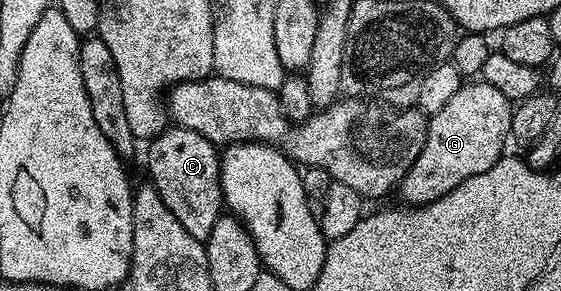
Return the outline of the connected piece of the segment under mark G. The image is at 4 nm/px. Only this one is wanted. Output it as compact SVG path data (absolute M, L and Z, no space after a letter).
M480 80L466 81L459 92L455 92L455 96L451 96L451 100L447 100L447 104L443 104L443 108L439 108L439 112L428 119L423 152L419 152L415 164L411 164L399 187L399 194L409 201L406 203L410 207L426 206L463 184L463 180L471 180L471 176L479 176L479 172L487 172L487 168L502 161L501 153L505 150L505 141L508 143L511 138L509 129L513 108L514 103L503 96L499 88L491 88L491 84Z

